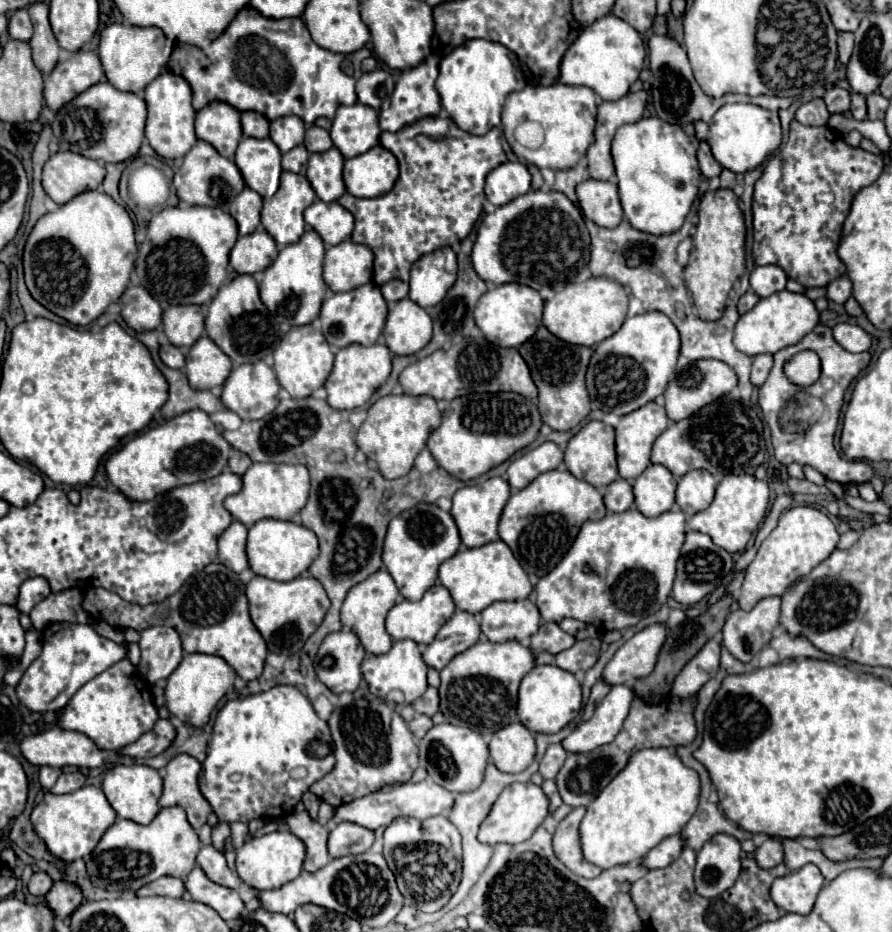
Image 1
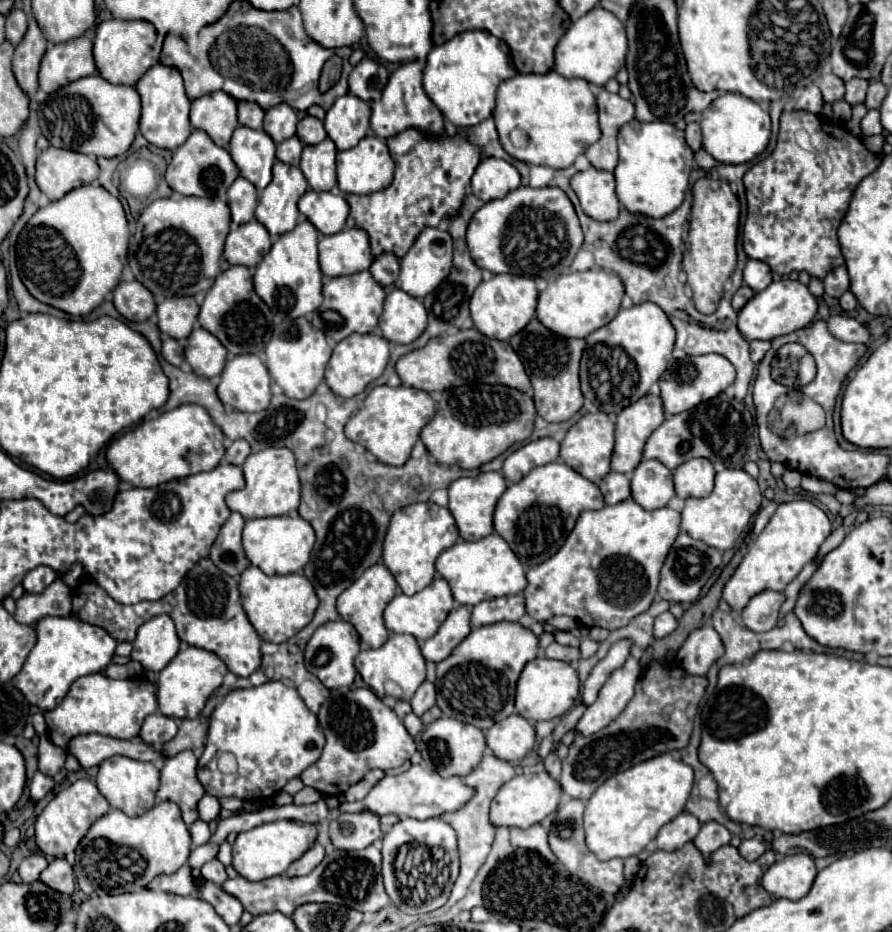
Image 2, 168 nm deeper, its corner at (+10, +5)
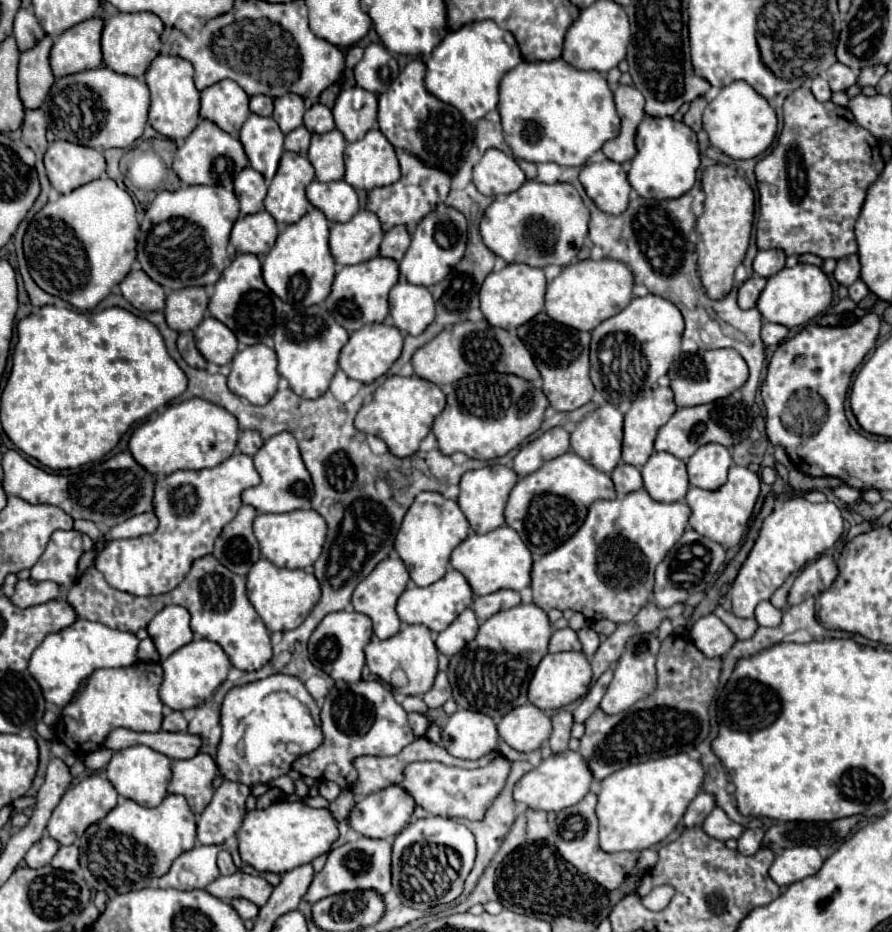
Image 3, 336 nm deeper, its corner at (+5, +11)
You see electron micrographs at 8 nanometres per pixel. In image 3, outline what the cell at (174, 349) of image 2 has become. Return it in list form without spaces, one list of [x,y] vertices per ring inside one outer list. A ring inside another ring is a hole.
[[[183,333],[179,335],[179,341],[177,341],[177,349],[181,353],[181,357],[191,365],[191,367],[197,367],[197,369],[205,369],[207,367],[207,361],[205,357],[199,353],[199,349],[195,347],[195,341],[193,341],[193,335],[189,333]]]

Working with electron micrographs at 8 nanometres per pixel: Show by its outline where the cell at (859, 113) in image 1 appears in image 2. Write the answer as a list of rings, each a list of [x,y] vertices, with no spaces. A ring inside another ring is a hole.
[[[852,79],[852,81],[848,81],[848,83],[846,83],[846,95],[844,95],[844,101],[850,103],[850,105],[864,103],[866,87],[868,87],[868,81],[864,81],[864,79]]]

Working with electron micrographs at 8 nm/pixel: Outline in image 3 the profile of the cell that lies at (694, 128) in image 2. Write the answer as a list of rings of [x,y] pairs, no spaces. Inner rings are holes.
[[[701,95],[701,97],[697,97],[695,101],[691,101],[691,107],[689,107],[689,111],[685,113],[685,117],[683,117],[683,123],[687,125],[687,127],[691,127],[693,131],[701,131],[701,115],[703,115],[703,109],[707,107],[707,99]]]

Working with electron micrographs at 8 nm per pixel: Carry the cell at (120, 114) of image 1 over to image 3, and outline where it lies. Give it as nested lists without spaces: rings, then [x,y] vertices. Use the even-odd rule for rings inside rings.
[[[107,67],[73,73],[57,79],[47,95],[45,107],[49,129],[57,135],[57,139],[65,139],[93,149],[131,147],[143,135],[147,111],[149,111],[147,83],[131,75],[115,73]]]

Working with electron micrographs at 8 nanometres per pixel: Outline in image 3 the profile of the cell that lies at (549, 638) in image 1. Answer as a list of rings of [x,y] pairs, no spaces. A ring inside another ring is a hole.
[[[581,629],[579,631],[579,641],[581,641],[581,645],[583,645],[583,649],[585,649],[585,655],[591,659],[593,657],[593,653],[599,649],[599,643],[601,643],[601,639],[599,639],[599,633],[595,633],[593,629]]]

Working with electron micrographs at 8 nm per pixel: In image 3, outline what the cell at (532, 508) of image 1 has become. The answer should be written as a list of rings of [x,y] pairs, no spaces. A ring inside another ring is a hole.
[[[567,451],[545,461],[541,469],[517,481],[505,507],[505,521],[527,545],[531,545],[531,553],[545,555],[577,533],[587,517],[589,505],[599,499],[615,499],[611,477],[583,461],[577,453]]]

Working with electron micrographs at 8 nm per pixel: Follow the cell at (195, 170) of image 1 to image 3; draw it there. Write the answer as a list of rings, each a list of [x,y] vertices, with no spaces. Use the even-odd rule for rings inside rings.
[[[201,119],[195,131],[185,139],[185,143],[177,149],[173,171],[187,185],[223,185],[225,189],[233,189],[233,179],[249,165],[247,155],[239,139],[231,137],[223,129],[219,129],[213,121]]]

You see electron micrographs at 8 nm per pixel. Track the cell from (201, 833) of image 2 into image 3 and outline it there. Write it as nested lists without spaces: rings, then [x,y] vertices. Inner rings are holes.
[[[223,781],[221,787],[215,791],[211,803],[205,807],[205,811],[197,817],[197,839],[201,845],[223,845],[229,837],[233,837],[243,819],[245,819],[245,813],[247,813],[247,807],[245,807],[245,801],[249,797],[249,787],[239,783],[239,781]]]

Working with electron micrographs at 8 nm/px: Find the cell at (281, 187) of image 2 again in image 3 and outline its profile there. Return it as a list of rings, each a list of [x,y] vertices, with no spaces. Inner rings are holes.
[[[291,151],[283,153],[265,197],[265,209],[269,209],[277,223],[295,223],[309,211],[305,187],[313,179],[315,171],[307,157]]]

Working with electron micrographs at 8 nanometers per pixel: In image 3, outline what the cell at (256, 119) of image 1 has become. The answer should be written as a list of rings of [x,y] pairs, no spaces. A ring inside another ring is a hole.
[[[255,95],[251,97],[251,111],[257,115],[271,115],[273,113],[273,99],[267,95]]]

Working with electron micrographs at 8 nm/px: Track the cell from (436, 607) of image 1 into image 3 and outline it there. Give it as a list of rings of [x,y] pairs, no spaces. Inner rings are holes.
[[[449,569],[445,573],[445,577],[439,579],[437,583],[433,583],[433,585],[427,585],[427,587],[409,585],[397,601],[397,613],[399,613],[399,619],[403,623],[425,625],[431,631],[439,633],[439,631],[447,629],[455,621],[455,617],[471,605],[471,601],[473,601],[473,589],[467,583],[467,579],[459,571]]]

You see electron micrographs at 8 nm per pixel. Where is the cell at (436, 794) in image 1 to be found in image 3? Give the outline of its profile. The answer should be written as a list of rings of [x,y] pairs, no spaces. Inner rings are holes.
[[[503,755],[495,757],[491,763],[479,769],[461,769],[443,765],[439,761],[421,761],[411,763],[405,769],[405,779],[399,783],[403,789],[407,789],[419,807],[429,811],[431,815],[439,817],[465,817],[469,821],[483,819],[483,813],[491,807],[491,801],[501,793],[507,777],[511,773],[511,761]]]

